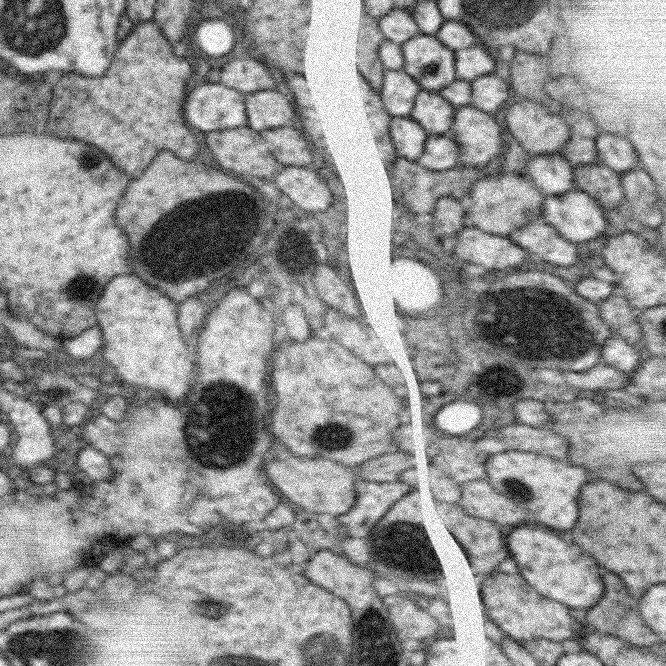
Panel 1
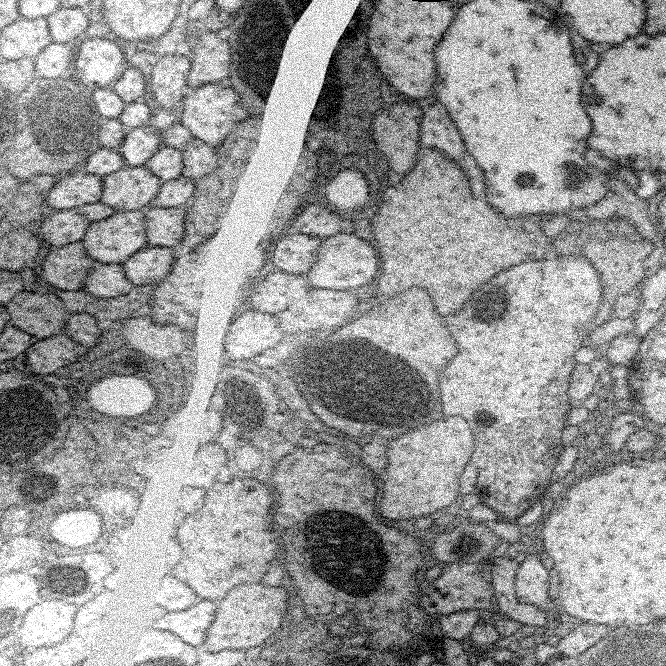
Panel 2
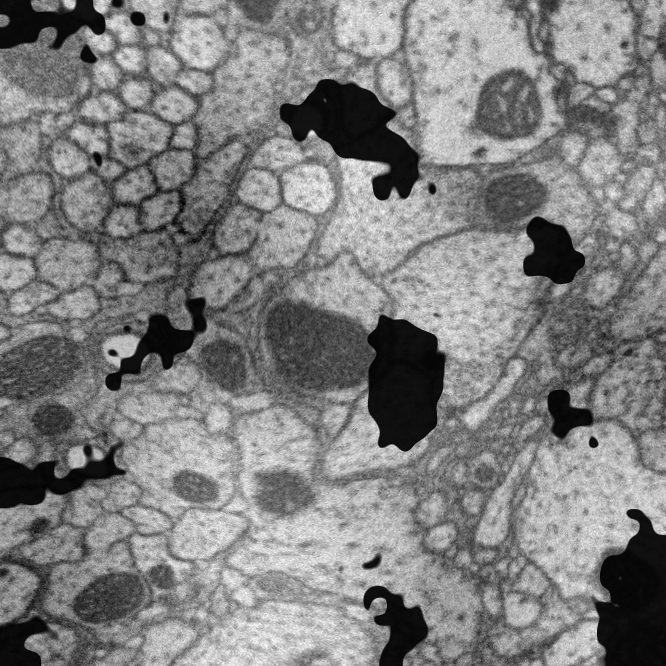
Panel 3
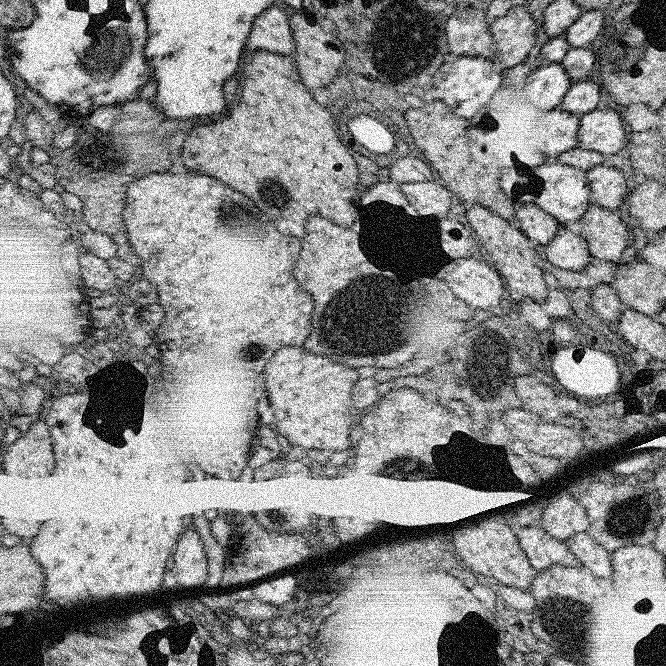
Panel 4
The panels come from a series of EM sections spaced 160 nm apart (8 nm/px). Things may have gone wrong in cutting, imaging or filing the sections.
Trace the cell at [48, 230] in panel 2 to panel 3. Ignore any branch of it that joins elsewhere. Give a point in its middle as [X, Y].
[64, 158]

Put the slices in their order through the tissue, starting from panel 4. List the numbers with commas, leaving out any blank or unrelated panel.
4, 2, 1, 3

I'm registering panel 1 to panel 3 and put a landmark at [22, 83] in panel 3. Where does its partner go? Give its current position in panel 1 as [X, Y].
[521, 22]

